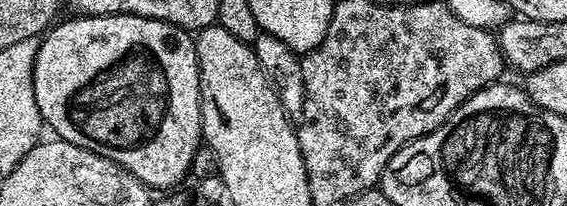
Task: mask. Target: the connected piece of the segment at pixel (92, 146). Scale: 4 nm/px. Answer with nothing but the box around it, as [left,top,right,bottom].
[34,16,202,189]

